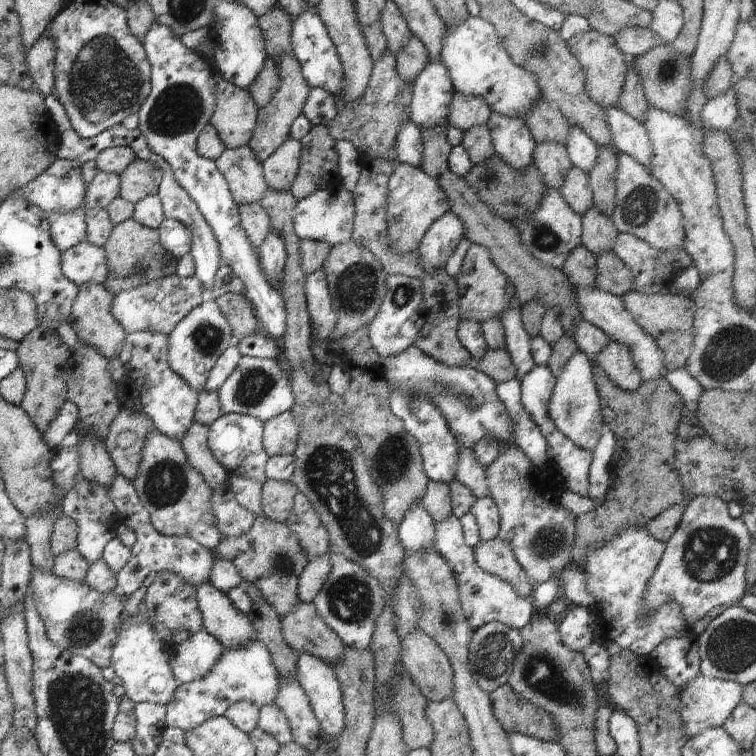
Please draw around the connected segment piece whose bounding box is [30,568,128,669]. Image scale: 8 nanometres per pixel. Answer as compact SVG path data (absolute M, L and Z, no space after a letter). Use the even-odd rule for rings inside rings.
M34 568L31 572L30 587L35 598L35 607L45 624L47 635L54 644L77 657L91 660L98 668L111 666L111 654L115 648L118 633L121 631L125 614L124 605L128 600L126 595L121 595L116 591L101 593L90 588L85 582L79 583L64 577L57 577L53 572L48 573Z

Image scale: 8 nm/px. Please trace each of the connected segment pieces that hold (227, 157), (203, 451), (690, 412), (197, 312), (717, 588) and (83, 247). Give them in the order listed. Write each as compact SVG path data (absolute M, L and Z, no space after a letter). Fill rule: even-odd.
M248 146L226 150L215 160L238 206L259 203L268 190L263 166Z
M193 420L180 442L188 462L195 468L212 489L220 488L229 482L230 472L224 468L210 452L207 445L208 425Z
M684 367L666 372L665 379L682 397L683 416L681 417L681 420L688 421L693 425L697 424L698 422L695 418L695 412L703 388L693 376L690 376L690 373Z
M207 298L200 306L193 308L168 335L170 368L179 374L188 386L203 391L208 373L224 351L233 345L230 323L222 314L219 306Z
M702 495L685 502L678 528L665 543L665 549L649 578L643 607L653 613L662 604L674 601L683 609L687 627L709 610L738 605L747 593L746 563L753 543L746 525L728 513L727 504L714 495Z
M84 240L61 253L62 274L78 287L88 283L100 284L106 280L108 265L103 247Z

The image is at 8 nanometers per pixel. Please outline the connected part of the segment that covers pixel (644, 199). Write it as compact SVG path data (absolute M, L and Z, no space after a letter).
M620 152L617 156L617 193L611 221L620 233L630 233L661 251L682 249L685 230L683 214L672 195L635 158Z

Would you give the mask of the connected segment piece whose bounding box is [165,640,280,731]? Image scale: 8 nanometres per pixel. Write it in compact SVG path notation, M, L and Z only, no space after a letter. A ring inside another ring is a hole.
M258 640L238 649L226 649L213 669L204 677L180 685L166 705L166 727L189 731L205 720L225 714L229 706L248 701L258 708L272 705L280 690L279 672L272 662L269 650Z

